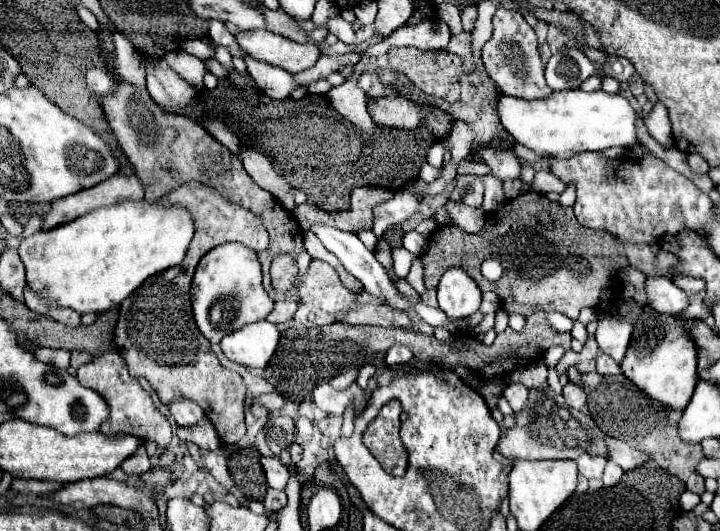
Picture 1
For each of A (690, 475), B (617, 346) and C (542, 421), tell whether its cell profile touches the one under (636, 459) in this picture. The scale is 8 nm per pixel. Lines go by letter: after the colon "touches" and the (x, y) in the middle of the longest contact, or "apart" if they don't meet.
A: touches (629, 444)
B: apart
C: touches (605, 446)

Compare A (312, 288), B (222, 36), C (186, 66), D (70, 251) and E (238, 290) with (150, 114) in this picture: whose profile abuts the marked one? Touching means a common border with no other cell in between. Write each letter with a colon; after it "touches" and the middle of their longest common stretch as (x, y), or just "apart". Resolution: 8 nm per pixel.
A: touches (306, 271)
B: apart
C: apart
D: touches (149, 201)
E: touches (269, 295)

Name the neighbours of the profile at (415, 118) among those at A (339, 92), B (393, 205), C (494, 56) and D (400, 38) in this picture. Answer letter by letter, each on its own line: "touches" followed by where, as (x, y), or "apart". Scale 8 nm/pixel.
A: touches (369, 113)
B: apart
C: apart
D: apart

